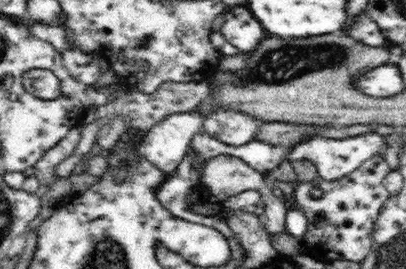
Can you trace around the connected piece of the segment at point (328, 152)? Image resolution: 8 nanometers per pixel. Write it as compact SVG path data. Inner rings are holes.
M371 133L349 137L345 140L324 139L312 136L308 140L304 140L303 143L298 143L295 147L292 147L285 161L291 162L297 159L308 159L316 164L320 179L333 182L343 180L354 170L357 170L356 168L360 167L361 164L364 164L364 161L369 160L375 155L380 155L385 149L384 136Z

